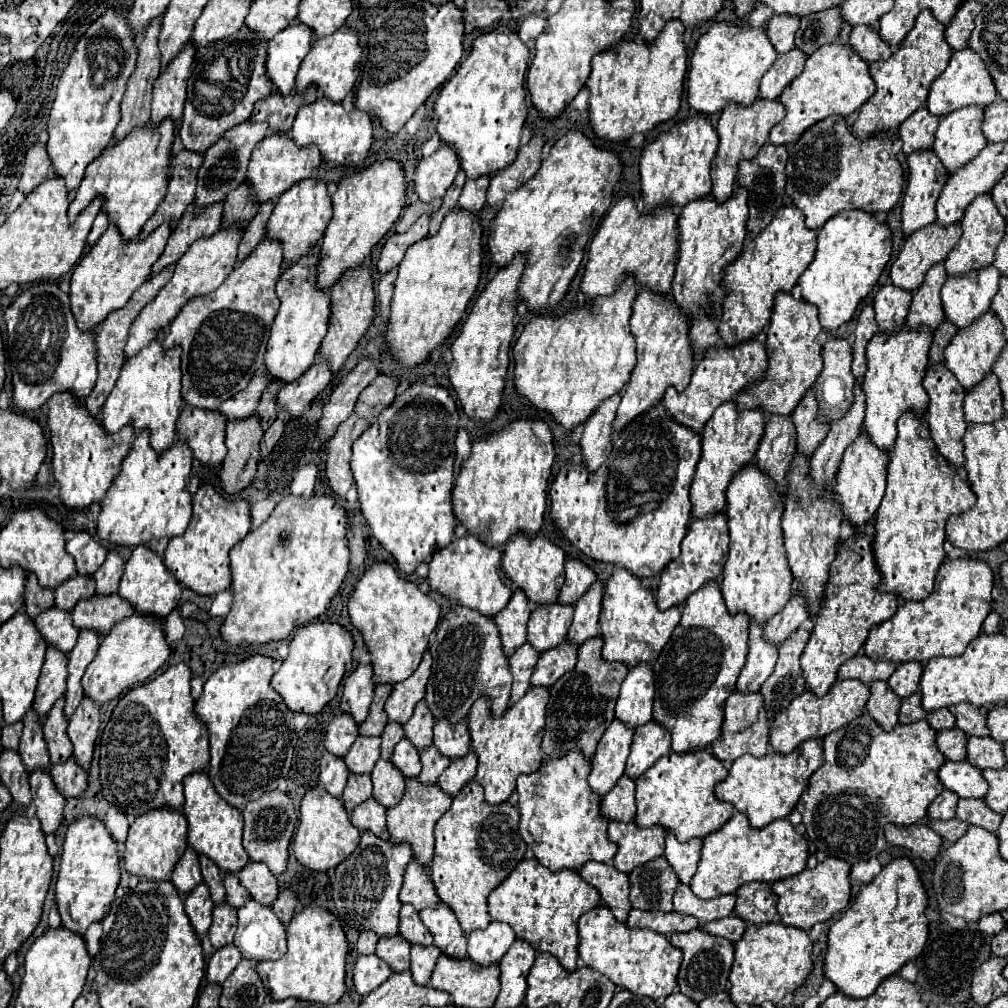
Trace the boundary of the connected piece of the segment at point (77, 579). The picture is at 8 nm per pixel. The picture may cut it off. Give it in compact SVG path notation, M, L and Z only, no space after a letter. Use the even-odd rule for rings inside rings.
M74 574L72 580L66 580L66 584L60 584L56 588L56 604L58 608L72 610L78 600L88 598L94 594L94 578L92 576L78 576Z

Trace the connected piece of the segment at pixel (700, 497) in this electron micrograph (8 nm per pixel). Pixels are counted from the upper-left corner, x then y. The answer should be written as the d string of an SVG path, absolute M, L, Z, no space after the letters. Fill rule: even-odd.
M722 402L714 410L712 418L704 426L702 458L696 466L694 482L690 488L692 514L696 518L706 518L726 508L726 488L732 476L756 456L758 442L764 436L764 424L766 424L766 414L762 414L762 408L750 408L738 412L734 402Z

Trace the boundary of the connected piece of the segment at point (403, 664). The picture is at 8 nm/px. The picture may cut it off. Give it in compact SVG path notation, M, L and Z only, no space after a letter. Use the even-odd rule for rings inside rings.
M376 562L358 580L348 602L348 614L372 652L374 682L396 684L418 668L422 654L428 648L428 636L438 624L440 606L422 592L418 584L402 578L390 562Z

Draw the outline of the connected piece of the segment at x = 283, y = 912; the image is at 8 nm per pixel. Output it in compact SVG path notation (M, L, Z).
M282 888L280 890L280 894L278 894L278 898L274 900L274 904L272 904L272 910L276 912L276 916L284 922L284 924L288 924L290 922L290 918L292 918L292 914L296 912L296 908L298 908L298 892L296 890L292 890L292 888Z

